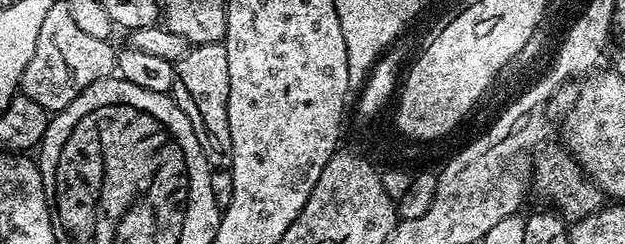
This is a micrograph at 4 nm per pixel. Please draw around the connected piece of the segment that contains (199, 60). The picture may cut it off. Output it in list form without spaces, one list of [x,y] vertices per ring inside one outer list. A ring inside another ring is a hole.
[[[224,42],[199,43],[190,46],[189,51],[175,65],[171,98],[191,121],[199,149],[213,169],[229,169],[233,165],[233,146],[229,128],[229,74]]]

